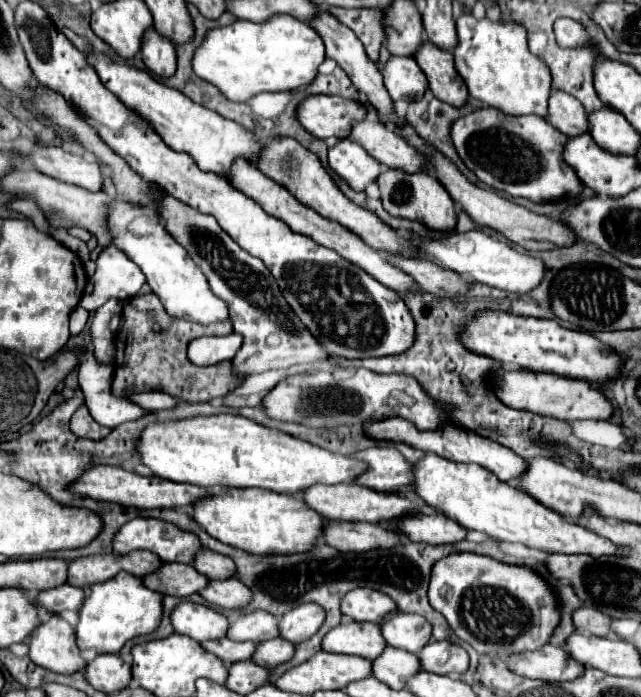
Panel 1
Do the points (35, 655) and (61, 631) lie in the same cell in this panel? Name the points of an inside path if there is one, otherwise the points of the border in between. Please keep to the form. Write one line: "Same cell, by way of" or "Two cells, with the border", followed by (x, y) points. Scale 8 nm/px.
Same cell, by way of (50, 642)

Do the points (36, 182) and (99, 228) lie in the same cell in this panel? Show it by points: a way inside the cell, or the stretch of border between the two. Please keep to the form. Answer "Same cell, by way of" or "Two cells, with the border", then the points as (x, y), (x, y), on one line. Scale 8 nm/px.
Same cell, by way of (69, 206)

